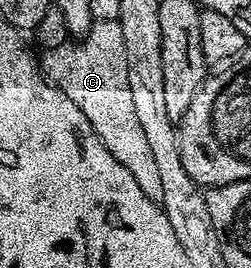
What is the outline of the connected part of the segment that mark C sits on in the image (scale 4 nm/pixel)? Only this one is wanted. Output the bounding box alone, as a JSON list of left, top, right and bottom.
[39,21,162,202]

